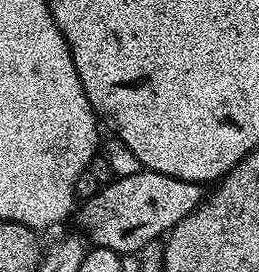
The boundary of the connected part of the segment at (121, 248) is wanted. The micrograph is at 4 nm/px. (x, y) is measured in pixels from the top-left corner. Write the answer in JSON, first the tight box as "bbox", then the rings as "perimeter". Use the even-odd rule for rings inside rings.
{"bbox":[90,168,206,255],"perimeter":[[[143,168],[138,174],[126,175],[124,177],[124,197],[110,197],[110,203],[106,203],[106,209],[104,209],[104,233],[100,233],[98,239],[90,239],[91,244],[93,246],[102,245],[121,255],[137,254],[150,240],[163,238],[178,222],[186,219],[186,215],[193,213],[205,196],[206,189],[203,184],[162,175],[152,169]]]}

